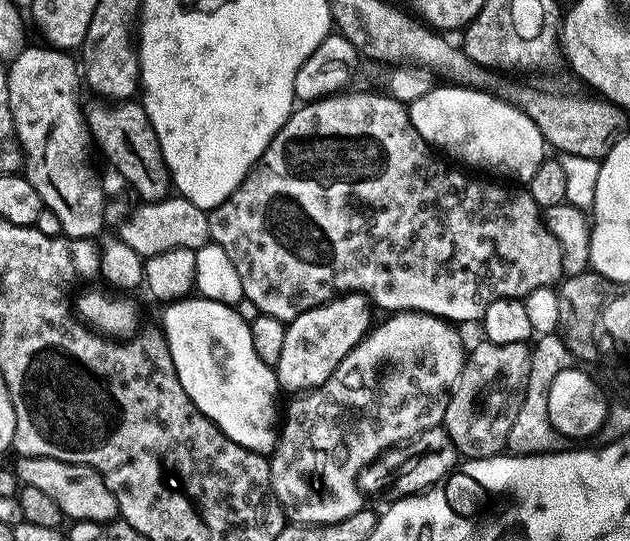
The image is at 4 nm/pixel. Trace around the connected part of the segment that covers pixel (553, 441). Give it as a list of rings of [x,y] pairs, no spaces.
[[[560,335],[537,336],[532,345],[531,370],[527,378],[526,397],[519,407],[519,414],[511,425],[510,433],[507,436],[505,447],[515,456],[542,456],[548,452],[563,452],[567,448],[567,440],[561,436],[559,430],[551,424],[548,417],[548,391],[555,381],[555,376],[560,371],[567,370],[574,363],[572,354],[561,340]]]

